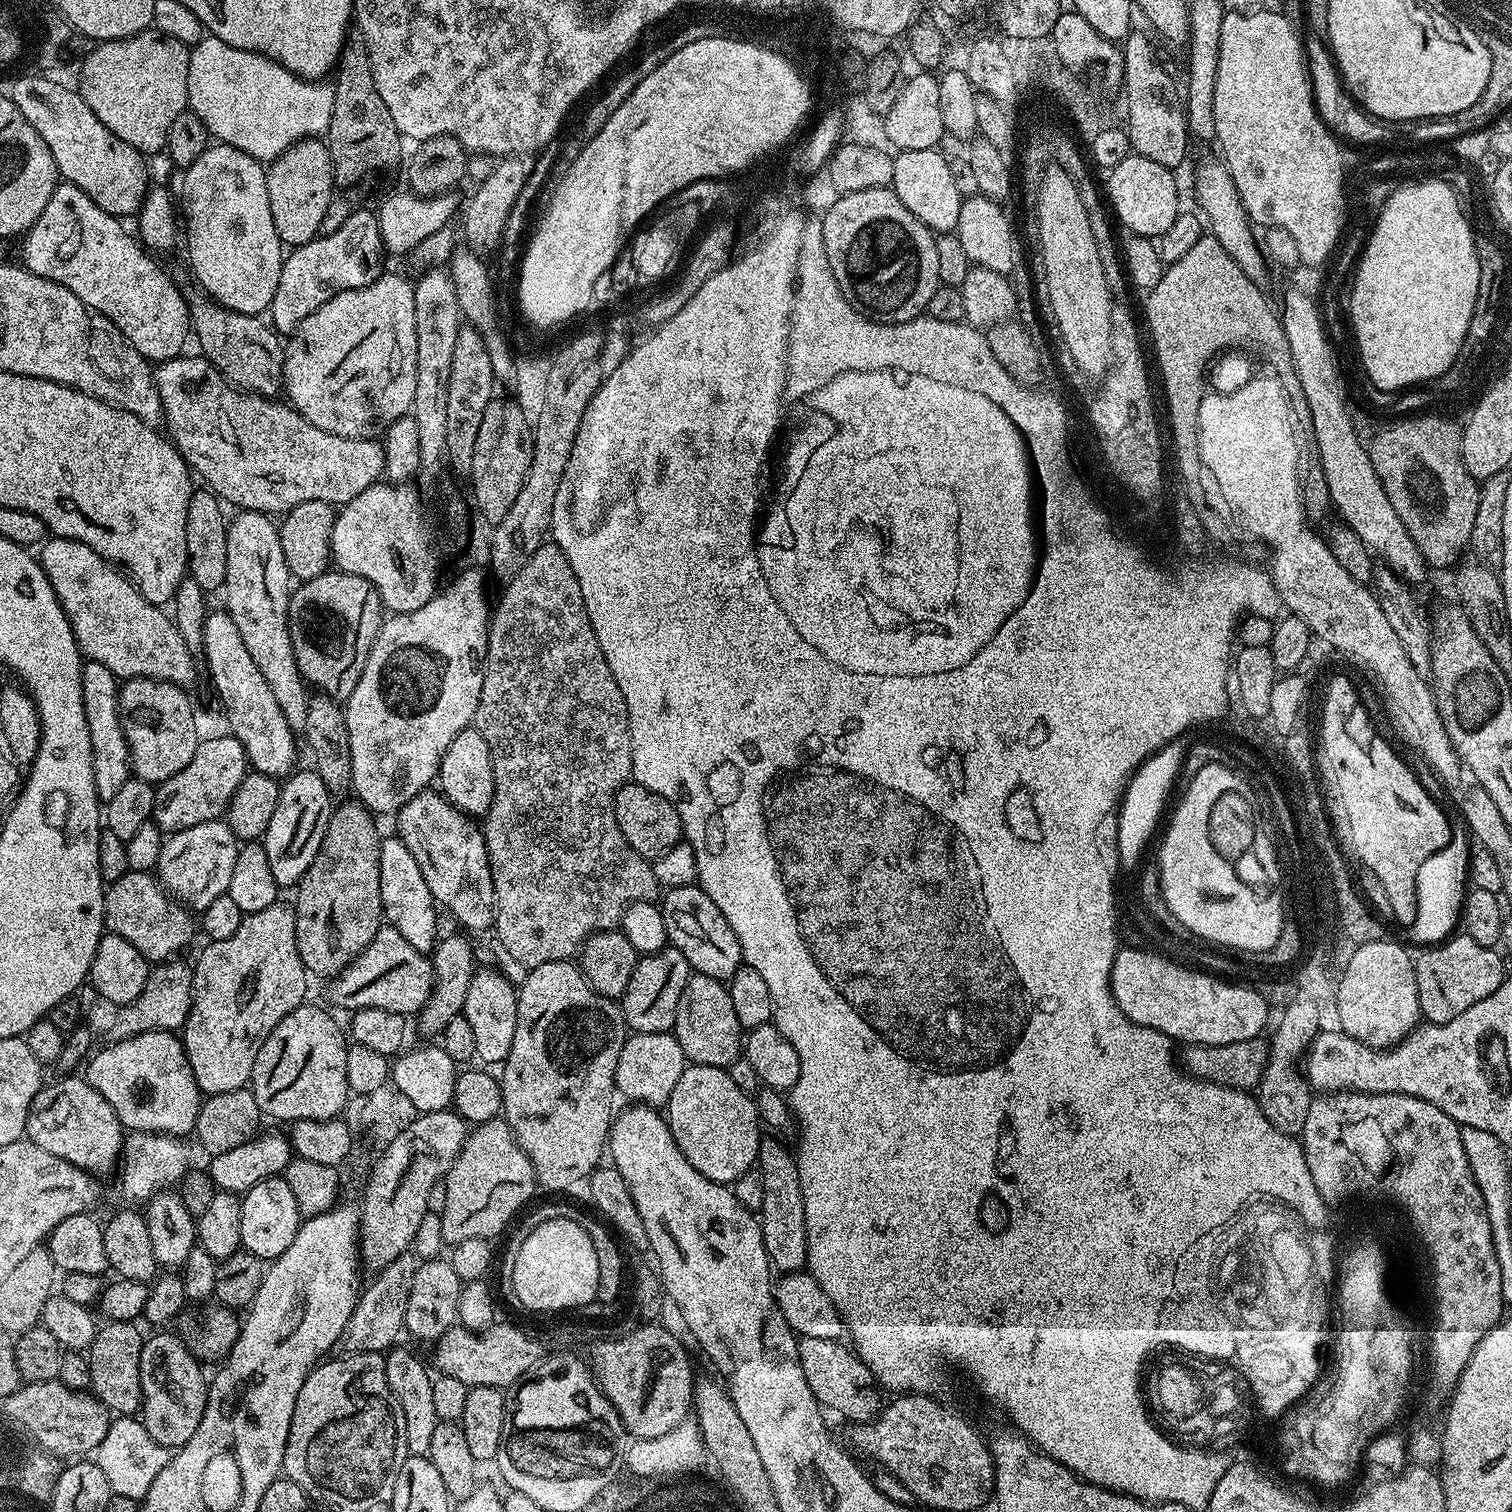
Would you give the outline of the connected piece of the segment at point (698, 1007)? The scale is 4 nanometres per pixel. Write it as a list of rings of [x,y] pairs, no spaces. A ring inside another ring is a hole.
[[[693,974],[688,977],[686,990],[678,998],[674,1035],[682,1046],[685,1061],[702,1066],[727,1069],[742,1056],[742,1029],[734,1015],[734,1002],[730,1002],[727,987],[721,981]]]

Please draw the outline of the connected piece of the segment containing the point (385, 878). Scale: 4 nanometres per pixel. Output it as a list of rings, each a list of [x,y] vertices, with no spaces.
[[[385,835],[380,841],[381,850],[381,910],[387,927],[398,930],[414,950],[425,954],[431,953],[438,943],[436,936],[436,899],[430,894],[430,886],[426,886],[426,878],[422,878],[422,870],[418,870],[418,862],[414,862],[414,854],[402,842],[399,835]]]

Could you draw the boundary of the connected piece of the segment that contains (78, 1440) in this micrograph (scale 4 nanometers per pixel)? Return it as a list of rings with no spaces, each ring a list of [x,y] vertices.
[[[59,1379],[25,1383],[2,1403],[5,1406],[5,1414],[14,1418],[17,1429],[25,1433],[28,1431],[32,1435],[29,1437],[43,1446],[45,1453],[59,1458],[80,1458],[85,1454],[95,1453],[98,1442],[106,1438],[110,1423],[108,1409],[95,1396],[87,1391],[71,1389]]]

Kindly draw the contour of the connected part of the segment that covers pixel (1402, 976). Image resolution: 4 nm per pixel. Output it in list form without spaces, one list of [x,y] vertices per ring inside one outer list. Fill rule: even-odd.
[[[1385,938],[1352,950],[1348,958],[1344,973],[1342,968],[1338,976],[1339,984],[1334,1003],[1334,1011],[1336,1010],[1336,1016],[1340,1019],[1339,1031],[1377,1050],[1387,1050],[1407,1038],[1422,1020],[1413,957],[1408,957],[1407,950],[1402,945],[1395,944],[1392,938]]]

